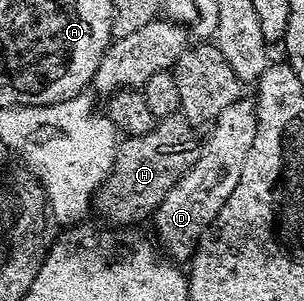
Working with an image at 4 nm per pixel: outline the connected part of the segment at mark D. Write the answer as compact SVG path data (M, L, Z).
M247 96L238 97L211 123L210 130L212 135L203 139L198 160L194 160L178 184L166 192L154 215L155 241L159 249L172 260L191 259L204 233L218 212L222 212L222 204L226 204L226 200L230 200L230 192L238 188L238 180L242 180L242 164L248 162L250 148L254 148L254 136L258 132L255 101Z

